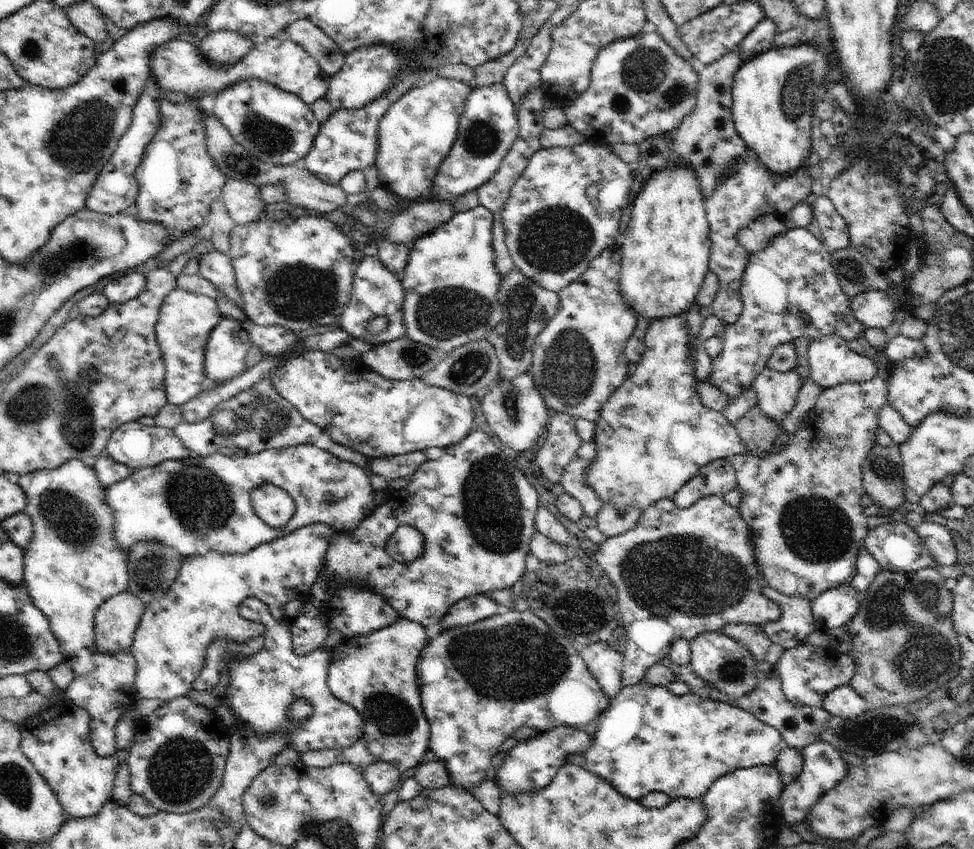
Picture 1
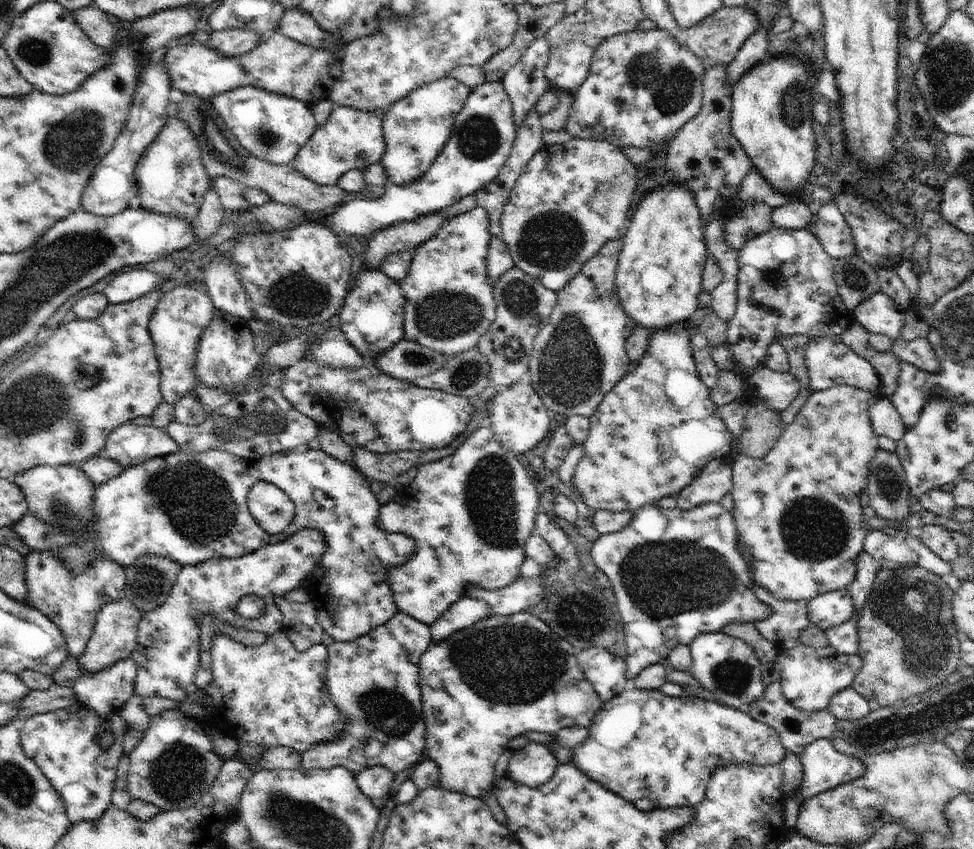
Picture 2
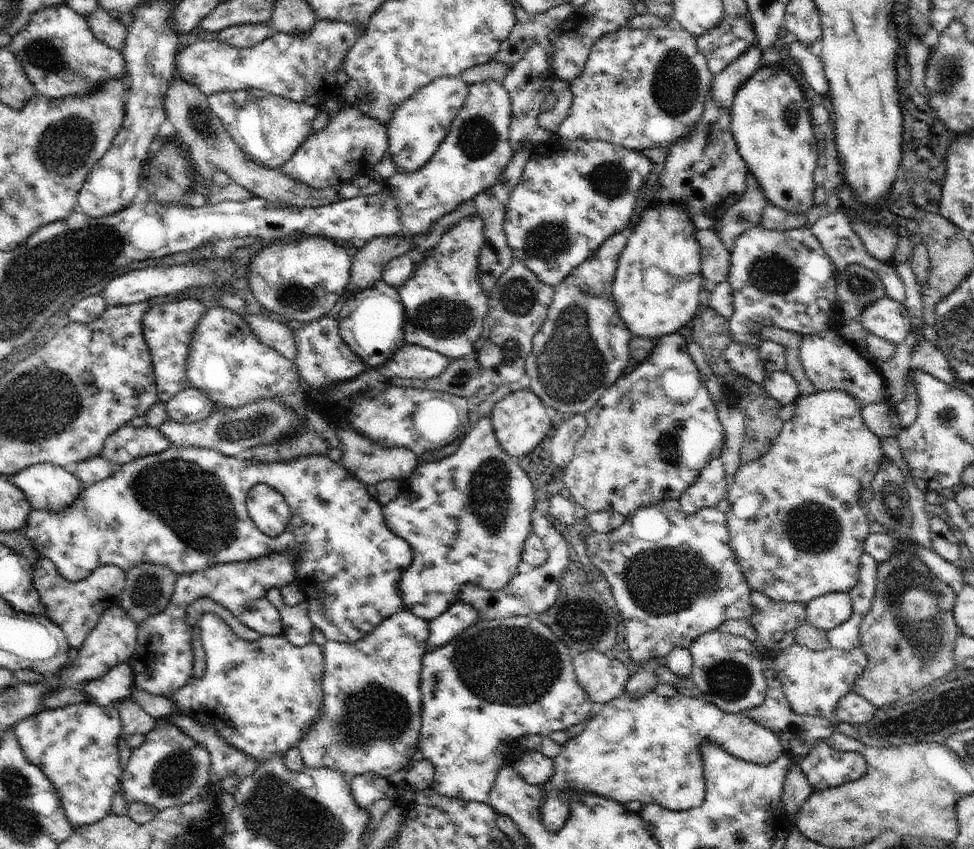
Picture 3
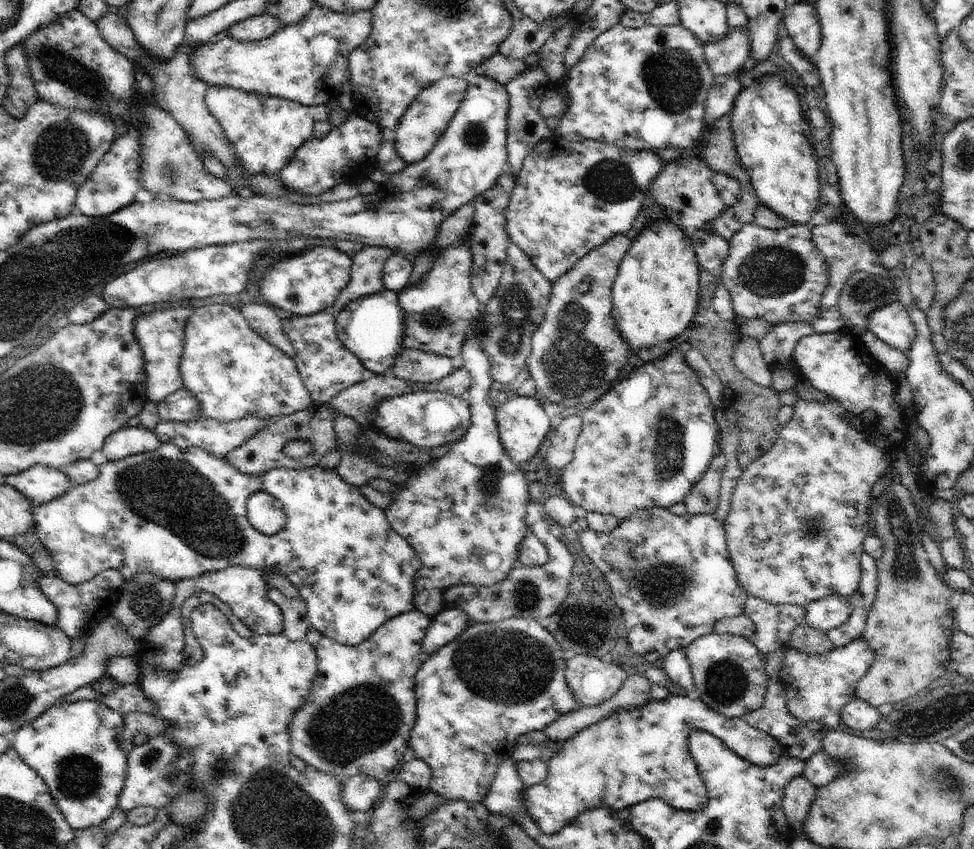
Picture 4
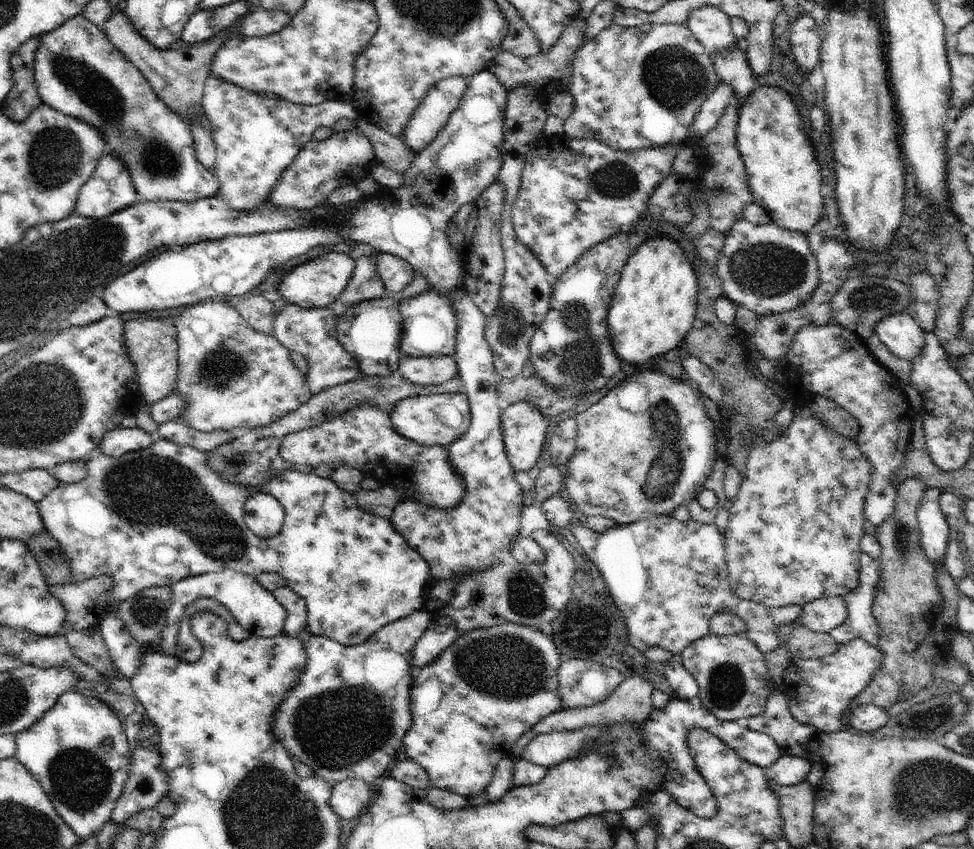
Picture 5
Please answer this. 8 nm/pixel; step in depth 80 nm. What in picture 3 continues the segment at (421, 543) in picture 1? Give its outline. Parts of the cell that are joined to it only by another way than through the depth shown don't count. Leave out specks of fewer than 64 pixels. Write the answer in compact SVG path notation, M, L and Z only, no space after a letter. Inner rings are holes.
M171 445L159 454L136 458L129 464L122 465L118 472L114 472L112 476L108 476L108 478L104 478L100 482L90 484L88 487L84 486L82 494L76 496L76 500L72 500L74 504L70 504L70 508L64 508L62 512L32 509L30 514L28 514L28 524L23 530L24 534L30 538L30 542L32 542L32 546L36 548L36 551L40 552L41 556L48 558L56 566L60 576L64 576L64 579L72 583L86 580L96 568L112 565L128 573L132 568L136 568L138 564L154 564L154 566L163 566L168 568L170 572L176 572L178 576L182 576L192 574L192 572L200 572L208 568L208 566L259 559L272 551L287 551L288 549L296 551L299 558L295 565L297 568L297 578L295 580L296 583L301 585L304 592L305 601L309 606L310 620L314 623L315 628L322 631L328 641L352 644L370 634L393 614L405 609L398 584L402 571L407 570L413 563L414 558L414 551L410 543L387 527L382 512L383 506L368 493L366 487L367 485L358 480L358 477L355 477L342 463L332 461L328 455L309 455L307 457L298 457L291 461L248 464L241 456L228 457L211 449L197 447L176 448L176 446ZM260 483L266 483L269 487L281 492L291 508L292 516L290 522L280 536L269 537L265 535L261 530L257 529L253 520L248 517L246 506L248 494L256 484Z

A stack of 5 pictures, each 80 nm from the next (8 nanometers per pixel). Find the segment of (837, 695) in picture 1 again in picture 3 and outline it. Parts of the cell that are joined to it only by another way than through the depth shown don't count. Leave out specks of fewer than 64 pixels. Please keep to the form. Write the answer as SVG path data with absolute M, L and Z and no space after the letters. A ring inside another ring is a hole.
M854 691L847 692L838 703L833 712L836 721L859 725L867 723L877 711L877 708Z

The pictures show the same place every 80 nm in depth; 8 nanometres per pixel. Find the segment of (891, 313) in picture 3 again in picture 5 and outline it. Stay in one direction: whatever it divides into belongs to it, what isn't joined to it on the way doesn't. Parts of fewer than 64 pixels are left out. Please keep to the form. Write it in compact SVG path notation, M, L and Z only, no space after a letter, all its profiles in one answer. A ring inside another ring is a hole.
M909 311L892 313L881 318L874 327L878 338L892 354L911 362L925 345L923 328Z

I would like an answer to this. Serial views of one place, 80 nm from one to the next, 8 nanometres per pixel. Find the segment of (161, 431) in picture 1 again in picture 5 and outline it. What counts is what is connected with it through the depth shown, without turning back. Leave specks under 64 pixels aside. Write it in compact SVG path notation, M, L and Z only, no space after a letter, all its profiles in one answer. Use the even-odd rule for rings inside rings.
M116 427L103 436L99 448L101 454L120 458L128 453L150 448L156 440L157 438L154 435L140 427L131 429Z

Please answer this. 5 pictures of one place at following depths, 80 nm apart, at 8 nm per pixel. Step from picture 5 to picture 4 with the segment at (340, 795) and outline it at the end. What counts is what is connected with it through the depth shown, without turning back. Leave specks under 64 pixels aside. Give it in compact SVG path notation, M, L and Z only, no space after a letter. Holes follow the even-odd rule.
M354 775L344 786L343 801L352 812L368 812L384 796L381 781L368 775Z

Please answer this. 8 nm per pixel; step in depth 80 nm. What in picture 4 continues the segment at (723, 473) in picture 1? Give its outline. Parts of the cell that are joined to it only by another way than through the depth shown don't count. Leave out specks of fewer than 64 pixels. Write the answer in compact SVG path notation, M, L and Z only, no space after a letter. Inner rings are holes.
M720 453L716 455L702 478L690 488L683 503L691 515L714 513L718 508L720 498L721 476L725 471L726 457Z

